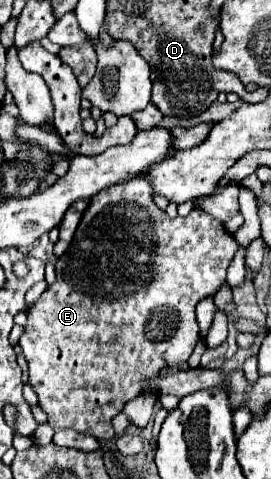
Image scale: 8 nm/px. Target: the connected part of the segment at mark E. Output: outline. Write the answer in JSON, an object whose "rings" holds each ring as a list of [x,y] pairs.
{"rings":[[[133,178],[133,180],[123,182],[123,184],[113,184],[111,188],[103,188],[103,192],[97,192],[91,198],[89,208],[85,210],[85,214],[83,214],[83,218],[79,222],[79,228],[77,228],[77,232],[73,236],[71,246],[55,262],[57,280],[51,286],[47,286],[47,290],[39,296],[39,300],[35,304],[31,304],[27,308],[27,324],[25,324],[25,332],[23,332],[21,340],[19,340],[23,356],[25,356],[27,364],[29,364],[29,382],[31,382],[33,390],[39,396],[39,406],[49,414],[49,424],[55,430],[59,430],[59,428],[75,428],[79,432],[93,434],[97,440],[113,440],[115,430],[113,430],[111,420],[123,410],[123,406],[129,400],[133,400],[135,396],[139,396],[147,388],[147,384],[157,378],[157,374],[163,368],[179,366],[179,364],[189,360],[195,344],[199,342],[199,326],[197,326],[197,318],[195,318],[195,306],[203,298],[215,296],[215,292],[225,282],[227,268],[229,268],[229,264],[231,264],[237,250],[239,250],[239,244],[235,242],[233,234],[229,234],[225,230],[225,224],[221,220],[211,218],[207,212],[203,212],[199,208],[193,208],[191,214],[185,216],[185,218],[183,216],[169,218],[153,202],[151,186],[143,178]]]}

